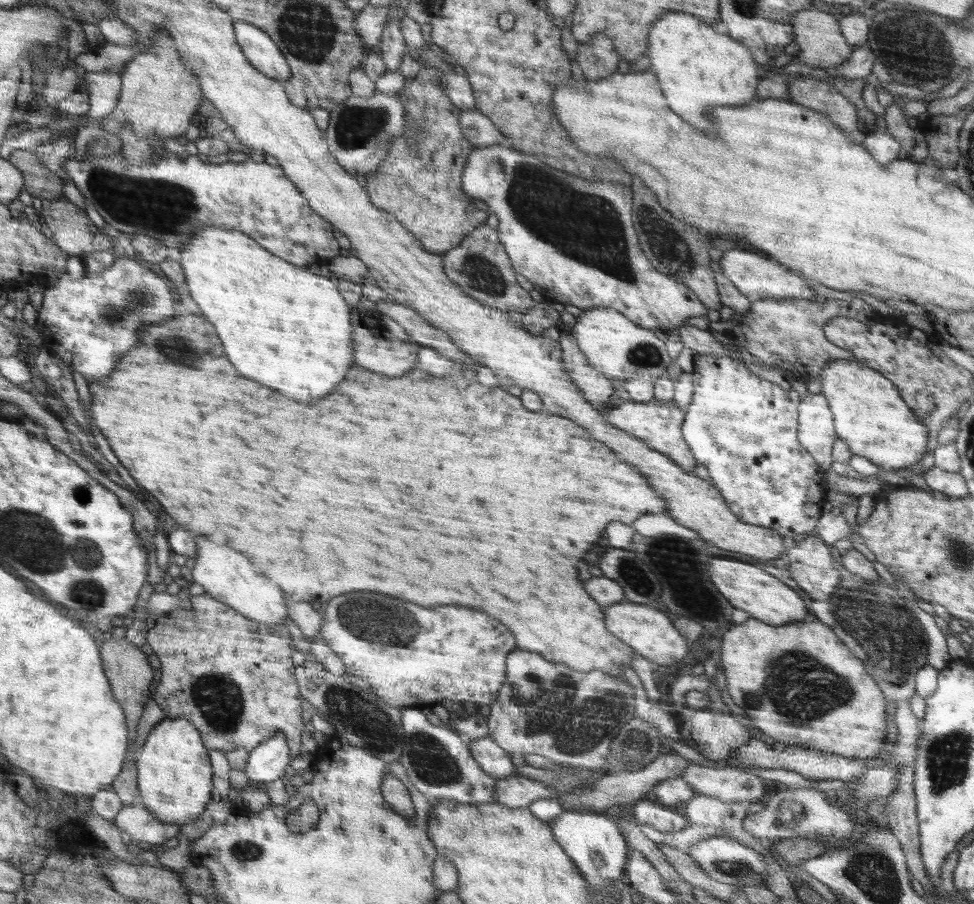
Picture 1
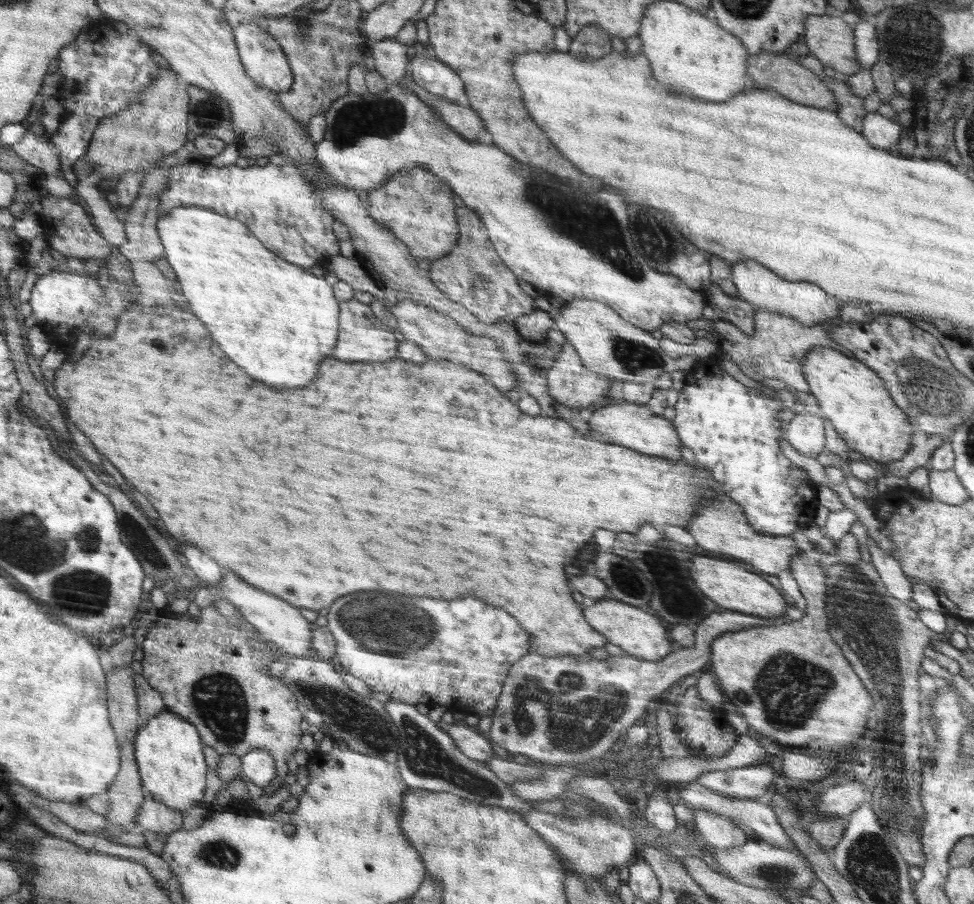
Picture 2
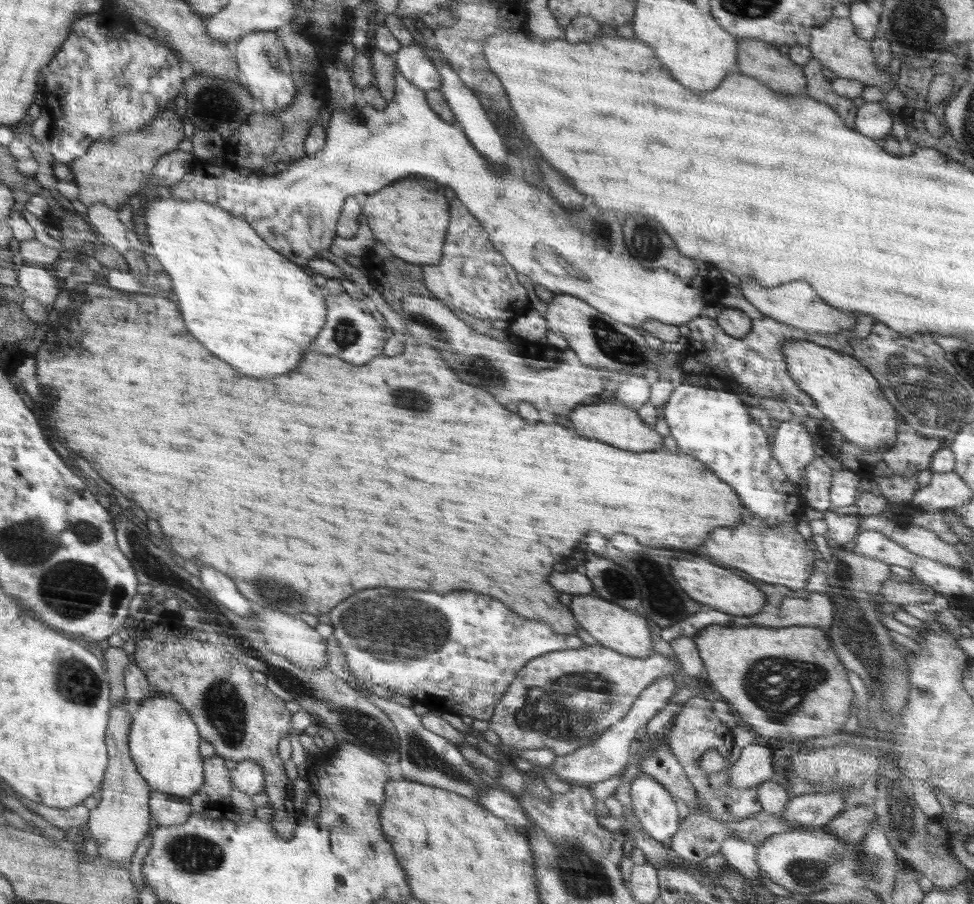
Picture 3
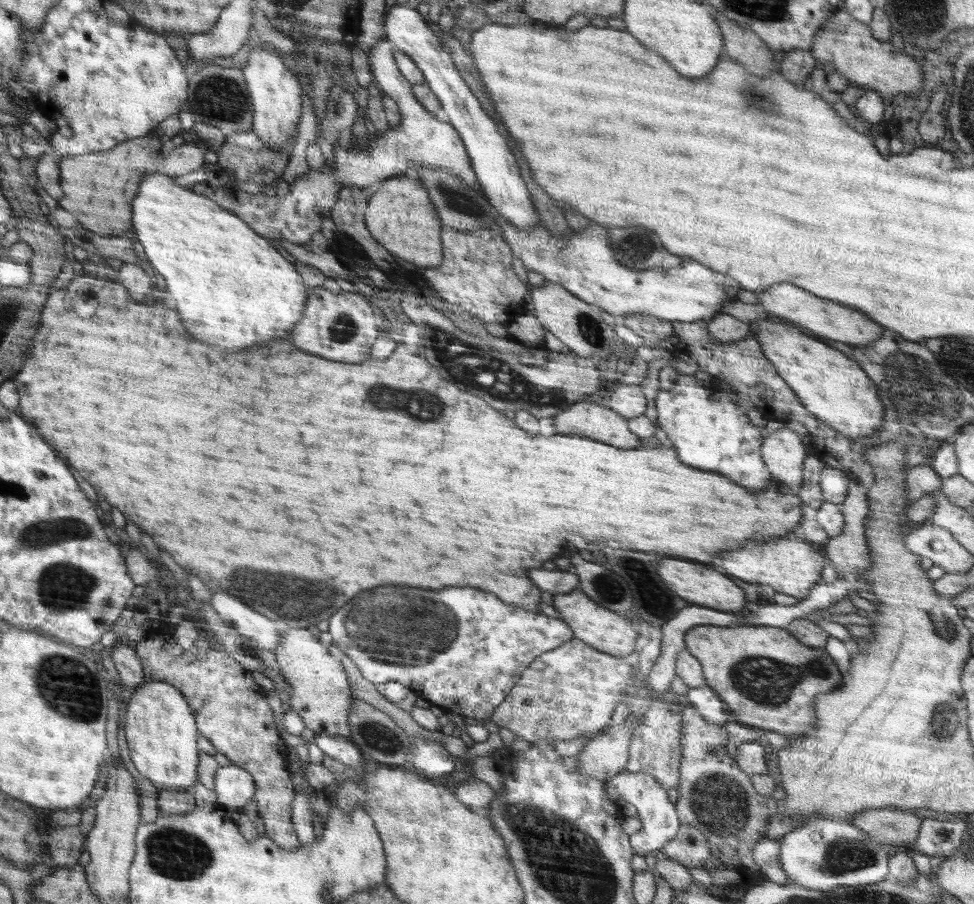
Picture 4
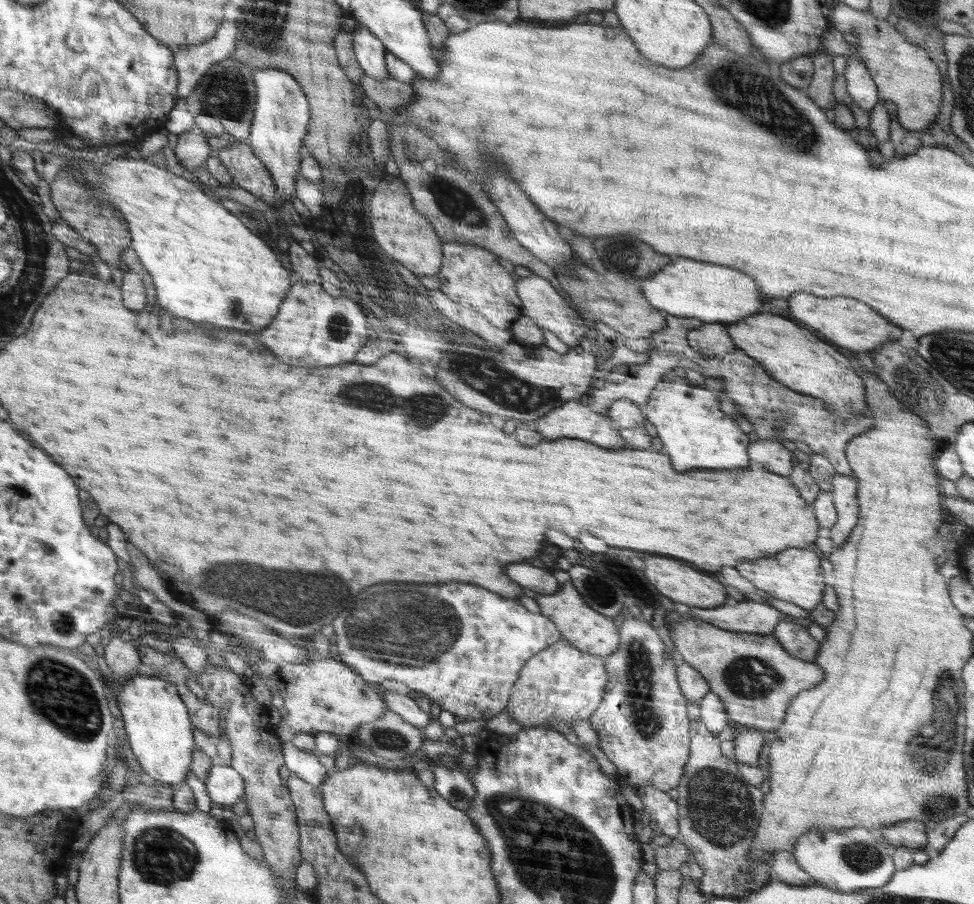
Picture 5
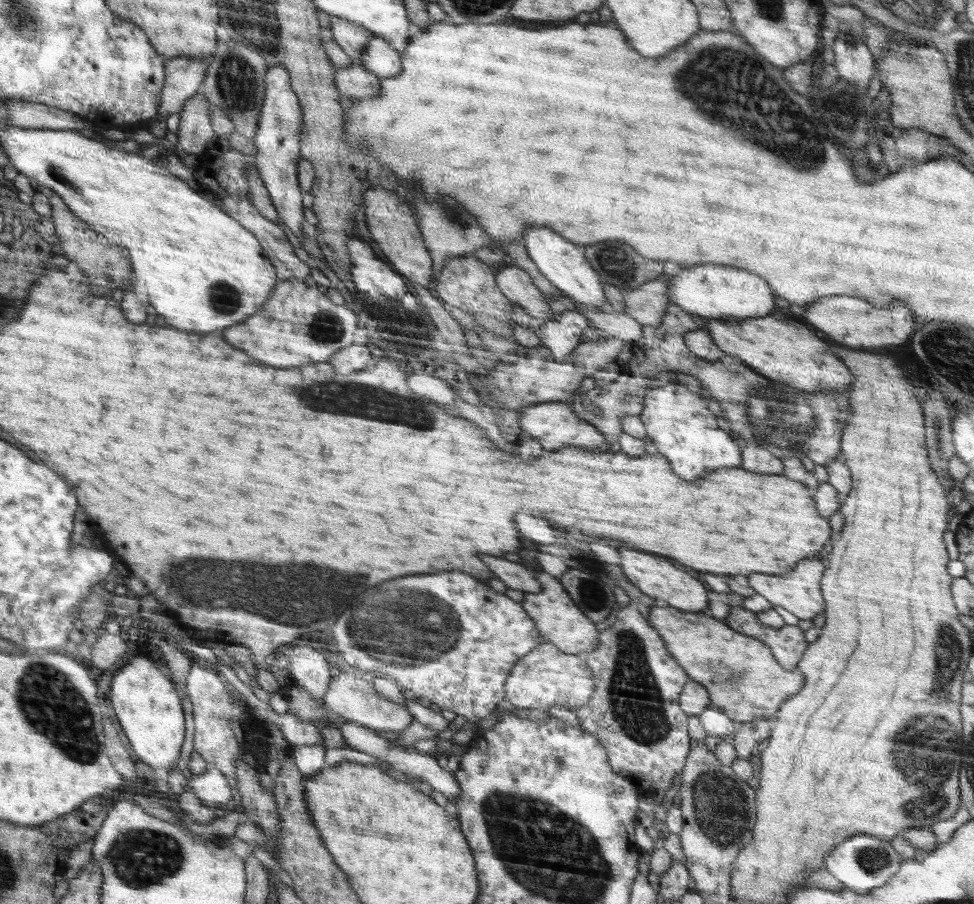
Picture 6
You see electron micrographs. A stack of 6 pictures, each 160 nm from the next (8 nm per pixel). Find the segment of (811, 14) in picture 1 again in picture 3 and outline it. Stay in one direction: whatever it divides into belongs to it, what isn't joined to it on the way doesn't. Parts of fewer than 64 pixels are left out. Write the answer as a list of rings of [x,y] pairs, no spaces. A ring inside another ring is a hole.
[[[833,16],[822,26],[813,27],[811,41],[807,47],[811,50],[813,58],[817,58],[823,67],[832,70],[838,77],[859,80],[866,86],[877,86],[887,90],[892,80],[890,68],[885,74],[879,69],[875,56],[872,54],[871,43],[861,39],[855,31],[855,26],[848,18]]]

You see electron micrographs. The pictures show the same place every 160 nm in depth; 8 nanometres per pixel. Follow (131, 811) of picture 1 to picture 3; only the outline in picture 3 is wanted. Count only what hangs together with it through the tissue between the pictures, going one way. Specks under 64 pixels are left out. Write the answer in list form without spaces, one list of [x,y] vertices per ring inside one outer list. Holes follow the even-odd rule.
[[[160,791],[153,792],[150,811],[160,826],[178,826],[192,814],[189,800]]]

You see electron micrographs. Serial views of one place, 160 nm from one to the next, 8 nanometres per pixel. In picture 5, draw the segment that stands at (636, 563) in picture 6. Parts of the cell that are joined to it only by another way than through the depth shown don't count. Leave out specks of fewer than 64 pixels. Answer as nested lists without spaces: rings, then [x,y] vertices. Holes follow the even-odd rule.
[[[664,556],[644,558],[644,566],[646,566],[644,568],[646,578],[658,588],[658,592],[664,594],[666,598],[674,600],[676,604],[684,606],[684,608],[697,606],[698,608],[712,609],[724,604],[724,600],[726,600],[726,590],[720,582],[716,582],[714,578],[710,578],[702,572],[696,572],[696,570],[680,564],[674,558],[664,558]]]

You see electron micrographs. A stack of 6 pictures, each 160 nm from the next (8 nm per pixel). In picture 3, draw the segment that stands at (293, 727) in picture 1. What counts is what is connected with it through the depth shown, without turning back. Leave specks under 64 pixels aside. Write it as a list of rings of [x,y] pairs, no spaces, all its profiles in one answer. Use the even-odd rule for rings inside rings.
[[[196,624],[158,625],[158,630],[153,630],[145,638],[136,640],[133,662],[145,673],[154,692],[172,695],[189,711],[193,721],[197,722],[198,730],[201,730],[202,738],[214,746],[216,755],[237,762],[253,760],[262,767],[265,774],[264,791],[268,795],[268,804],[276,811],[270,824],[273,824],[277,834],[282,839],[292,839],[297,826],[296,812],[294,811],[294,803],[292,803],[294,796],[286,796],[286,794],[292,794],[292,790],[290,790],[292,784],[286,778],[282,760],[276,756],[278,754],[278,740],[282,736],[291,734],[290,719],[292,714],[284,708],[282,698],[272,694],[272,691],[265,684],[260,686],[259,682],[254,682],[252,667],[242,663],[227,648],[221,638],[218,638],[216,642],[207,641],[203,634],[200,634]]]

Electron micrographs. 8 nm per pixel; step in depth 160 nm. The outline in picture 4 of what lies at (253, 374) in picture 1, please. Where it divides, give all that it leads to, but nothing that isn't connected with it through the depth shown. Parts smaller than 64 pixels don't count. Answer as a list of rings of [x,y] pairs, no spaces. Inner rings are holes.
[[[164,172],[142,174],[140,192],[134,197],[134,230],[148,261],[159,280],[164,278],[160,295],[175,305],[178,314],[186,322],[186,328],[194,336],[216,338],[216,348],[224,352],[236,352],[256,342],[270,342],[280,336],[288,336],[304,317],[308,304],[308,292],[300,274],[290,262],[286,262],[262,235],[248,228],[236,214],[220,208],[210,198],[200,196],[192,189],[172,182]]]

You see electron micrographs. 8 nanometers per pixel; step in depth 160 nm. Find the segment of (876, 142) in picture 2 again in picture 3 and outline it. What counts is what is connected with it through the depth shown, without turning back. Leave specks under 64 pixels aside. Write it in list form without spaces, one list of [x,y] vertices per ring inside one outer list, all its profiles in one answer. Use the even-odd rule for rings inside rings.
[[[865,102],[857,108],[856,130],[870,138],[885,138],[892,131],[892,116],[876,102]]]

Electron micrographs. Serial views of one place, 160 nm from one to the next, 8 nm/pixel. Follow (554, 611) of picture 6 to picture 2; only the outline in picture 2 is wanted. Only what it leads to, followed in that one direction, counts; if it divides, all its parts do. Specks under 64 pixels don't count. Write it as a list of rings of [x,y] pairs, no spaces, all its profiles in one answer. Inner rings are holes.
[[[602,599],[586,608],[586,620],[594,630],[600,631],[608,641],[625,650],[628,655],[655,661],[668,656],[670,642],[666,640],[664,626],[658,618],[642,612],[642,608],[616,599]]]

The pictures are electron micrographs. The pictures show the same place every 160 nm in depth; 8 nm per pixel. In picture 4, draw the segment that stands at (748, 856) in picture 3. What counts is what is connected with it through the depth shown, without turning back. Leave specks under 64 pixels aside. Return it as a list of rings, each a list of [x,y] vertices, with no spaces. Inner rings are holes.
[[[763,839],[753,849],[753,859],[768,881],[787,885],[786,872],[779,861],[780,843],[778,840]]]

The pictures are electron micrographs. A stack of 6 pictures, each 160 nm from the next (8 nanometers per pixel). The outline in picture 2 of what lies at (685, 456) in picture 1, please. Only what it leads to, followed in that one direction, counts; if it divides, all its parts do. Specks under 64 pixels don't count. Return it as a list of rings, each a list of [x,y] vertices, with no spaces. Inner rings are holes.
[[[620,401],[618,404],[595,408],[596,412],[590,417],[590,426],[594,426],[594,432],[611,438],[611,442],[625,446],[630,450],[638,451],[653,457],[680,460],[681,439],[677,433],[675,423],[664,419],[663,415],[654,414],[648,405]]]

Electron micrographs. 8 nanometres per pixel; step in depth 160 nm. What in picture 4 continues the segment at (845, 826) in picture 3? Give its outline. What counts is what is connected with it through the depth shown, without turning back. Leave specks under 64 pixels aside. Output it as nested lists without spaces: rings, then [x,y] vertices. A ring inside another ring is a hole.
[[[892,808],[862,811],[846,822],[865,832],[878,845],[909,848],[916,841],[922,825],[922,819],[911,811],[897,811]]]

